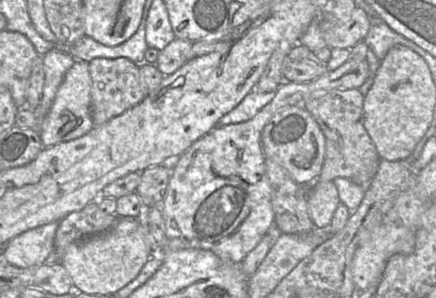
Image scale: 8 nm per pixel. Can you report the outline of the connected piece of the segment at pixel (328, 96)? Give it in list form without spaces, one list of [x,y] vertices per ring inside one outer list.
[[[358,89],[318,91],[304,102],[325,136],[325,160],[317,180],[333,181],[341,177],[361,186],[375,175],[381,158],[363,124],[363,103],[364,95]]]

